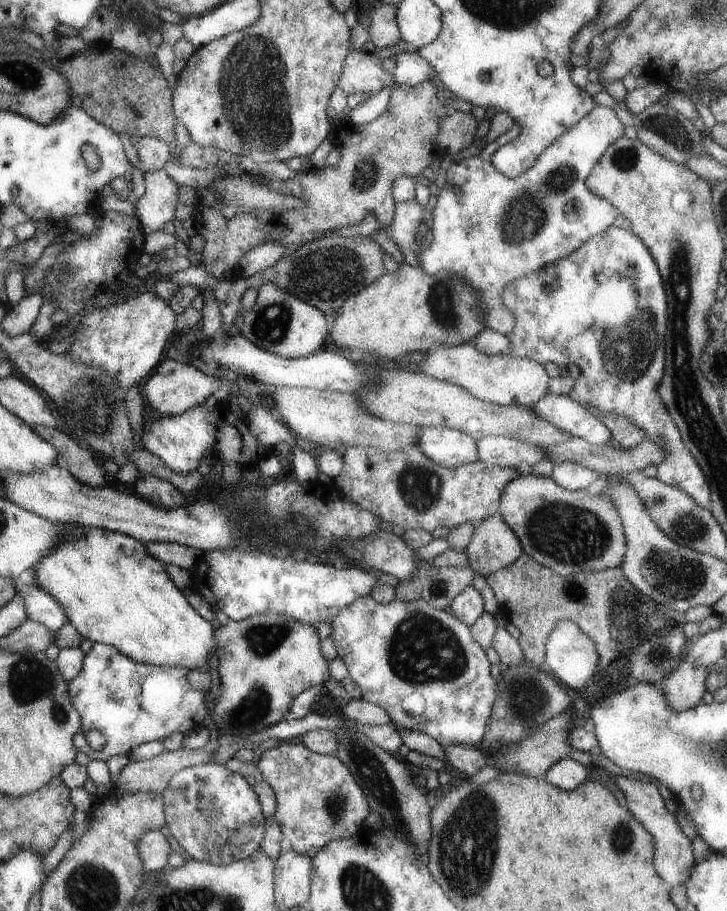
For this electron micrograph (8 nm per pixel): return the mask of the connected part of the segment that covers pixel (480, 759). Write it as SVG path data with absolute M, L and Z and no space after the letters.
M451 745L442 746L443 748L443 762L448 762L459 772L473 776L479 768L483 768L488 763L488 758L485 753L476 746L461 746Z

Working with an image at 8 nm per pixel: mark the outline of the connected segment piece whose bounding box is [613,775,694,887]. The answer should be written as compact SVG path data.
M621 775L613 778L615 778L617 790L620 790L625 798L627 810L653 838L652 864L657 876L672 887L684 884L694 863L691 853L692 841L683 835L677 821L673 820L673 816L667 812L667 804L659 795L658 788L653 783L643 783Z

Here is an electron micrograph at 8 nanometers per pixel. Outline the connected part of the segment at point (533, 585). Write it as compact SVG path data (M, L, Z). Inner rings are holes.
M522 552L511 564L487 574L484 579L497 600L496 610L504 614L507 623L518 628L520 634L518 643L527 664L539 667L543 662L545 639L555 626L555 622L561 620L573 622L593 642L598 656L597 668L593 678L580 688L579 696L585 702L600 700L609 694L621 692L637 682L659 683L669 676L687 650L689 640L682 633L682 626L685 623L683 613L671 610L668 606L663 606L634 589L627 582L620 567L563 576L555 574L546 566L541 566Z

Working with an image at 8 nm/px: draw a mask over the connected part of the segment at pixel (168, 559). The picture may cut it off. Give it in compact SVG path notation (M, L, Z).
M148 542L144 544L144 548L147 554L161 562L162 566L171 564L183 569L189 569L201 555L199 550L175 542Z

